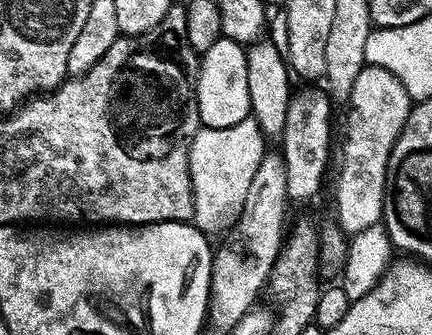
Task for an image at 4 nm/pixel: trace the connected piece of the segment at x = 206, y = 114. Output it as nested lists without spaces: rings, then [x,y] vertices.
[[[221,35],[199,59],[200,74],[194,77],[194,96],[198,103],[201,126],[205,129],[221,129],[245,121],[250,116],[252,107],[246,83],[248,54],[245,46]]]

